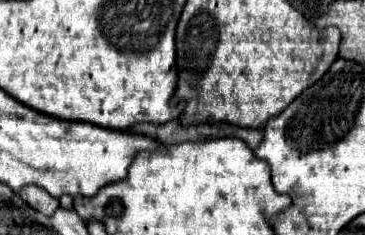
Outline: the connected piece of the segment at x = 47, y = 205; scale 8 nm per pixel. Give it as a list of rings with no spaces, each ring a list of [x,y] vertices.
[[[27,186],[19,192],[19,196],[37,212],[45,214],[45,216],[51,216],[57,208],[59,208],[59,200],[57,198],[51,198],[51,194],[47,194],[43,188],[37,188],[37,186]]]

